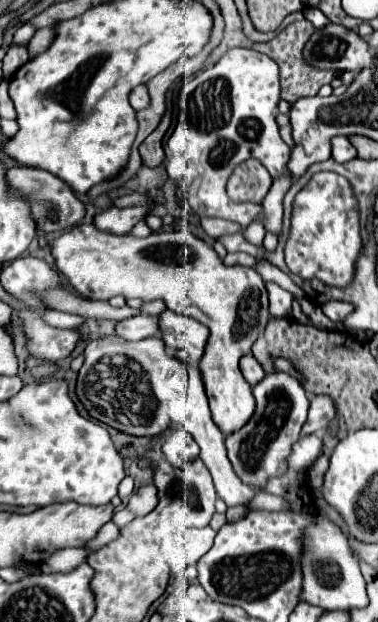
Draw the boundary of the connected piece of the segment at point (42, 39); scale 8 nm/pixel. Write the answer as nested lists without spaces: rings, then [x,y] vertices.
[[[43,27],[43,29],[39,29],[39,31],[33,35],[31,43],[27,45],[29,55],[31,55],[31,57],[39,55],[41,51],[45,51],[45,49],[49,47],[51,41],[53,41],[53,29],[51,29],[51,27]]]

